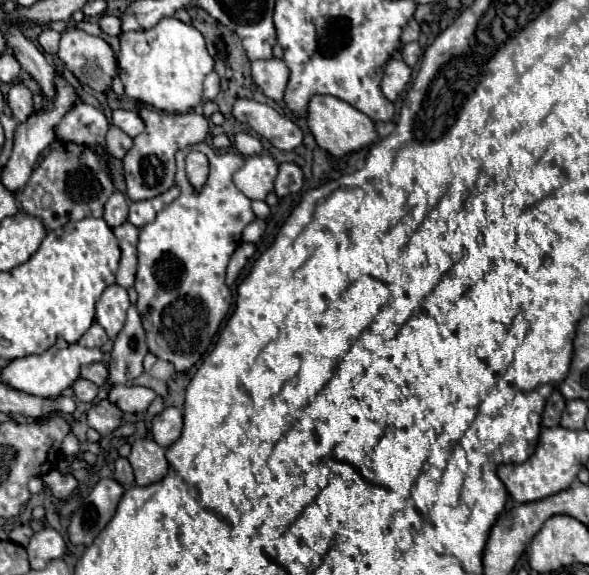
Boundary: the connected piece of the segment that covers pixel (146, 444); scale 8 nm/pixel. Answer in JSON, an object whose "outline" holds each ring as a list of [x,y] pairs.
{"outline":[[[138,439],[132,445],[130,463],[136,475],[136,485],[152,485],[162,481],[168,473],[164,449],[154,439]]]}

